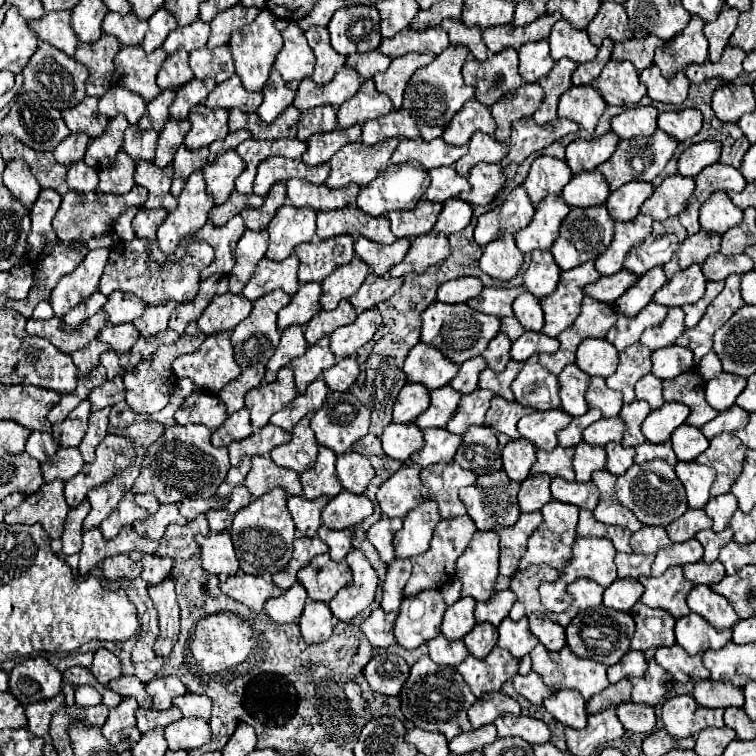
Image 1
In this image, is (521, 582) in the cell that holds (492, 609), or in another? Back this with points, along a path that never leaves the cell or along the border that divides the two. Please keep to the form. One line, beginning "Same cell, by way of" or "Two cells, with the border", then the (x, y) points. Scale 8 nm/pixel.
Two cells, with the border (509, 616), (510, 611), (514, 606), (514, 603), (516, 603), (517, 601), (516, 594), (510, 588)

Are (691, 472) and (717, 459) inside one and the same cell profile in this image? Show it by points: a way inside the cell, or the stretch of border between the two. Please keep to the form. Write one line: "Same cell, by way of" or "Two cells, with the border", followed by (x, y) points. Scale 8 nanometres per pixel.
Two cells, with the border (696, 460), (698, 463), (707, 465), (708, 467), (712, 467), (712, 469), (714, 469), (715, 471), (715, 481), (713, 482), (710, 491), (711, 497)

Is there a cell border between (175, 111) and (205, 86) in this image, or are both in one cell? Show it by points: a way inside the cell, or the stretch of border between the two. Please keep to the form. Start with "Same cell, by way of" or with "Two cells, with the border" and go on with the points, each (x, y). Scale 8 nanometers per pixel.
Same cell, by way of (187, 95)

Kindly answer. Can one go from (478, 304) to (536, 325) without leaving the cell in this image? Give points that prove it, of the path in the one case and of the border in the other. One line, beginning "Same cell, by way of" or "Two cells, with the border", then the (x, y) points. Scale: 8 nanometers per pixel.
Two cells, with the border (515, 316), (513, 310), (513, 302), (516, 300), (516, 297), (519, 297), (520, 293), (523, 293), (523, 290), (525, 290)

